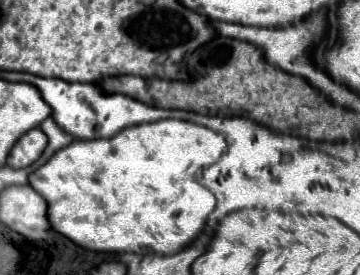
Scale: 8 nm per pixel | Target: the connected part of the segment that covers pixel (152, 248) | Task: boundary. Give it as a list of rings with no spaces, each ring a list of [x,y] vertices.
[[[158,120],[158,122],[150,122],[150,124],[138,124],[138,126],[130,126],[122,132],[118,132],[114,138],[106,138],[106,140],[74,140],[70,146],[58,150],[44,166],[40,166],[34,174],[30,174],[28,182],[30,186],[48,202],[48,222],[52,226],[54,232],[58,232],[60,236],[72,240],[74,244],[88,248],[88,250],[96,250],[96,252],[134,252],[134,254],[176,254],[178,250],[182,250],[204,226],[208,214],[214,210],[216,206],[216,196],[204,188],[202,184],[198,184],[190,172],[192,164],[214,164],[226,150],[226,140],[222,134],[204,128],[200,124],[194,122],[186,122],[186,120]]]

